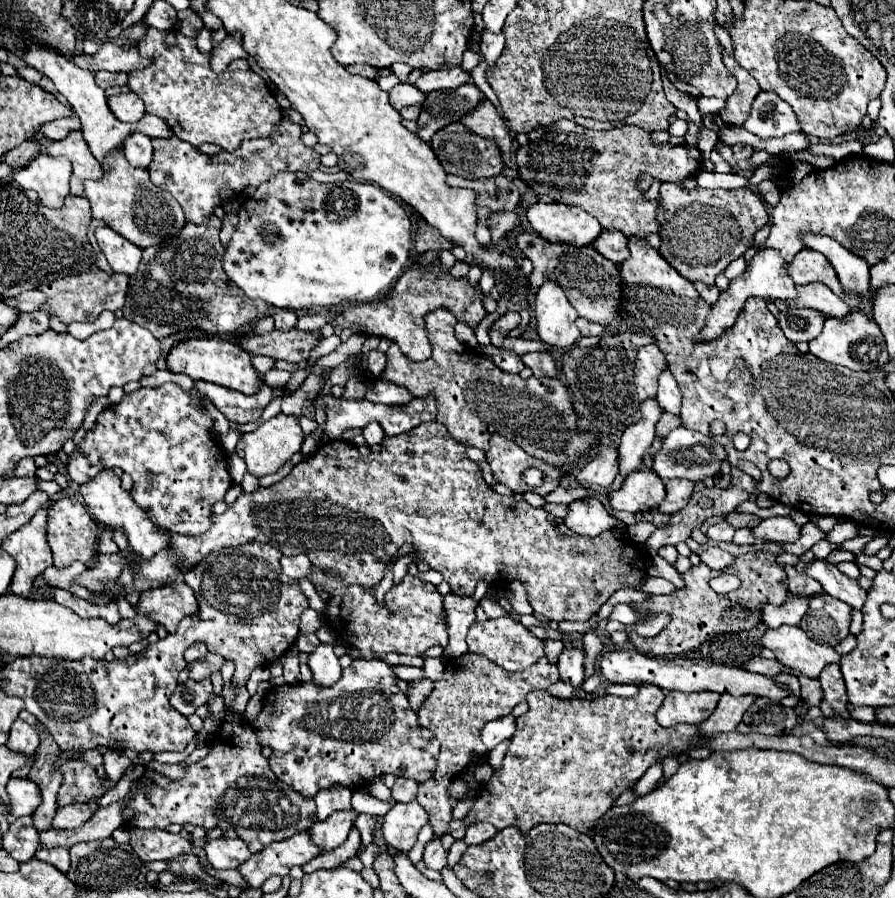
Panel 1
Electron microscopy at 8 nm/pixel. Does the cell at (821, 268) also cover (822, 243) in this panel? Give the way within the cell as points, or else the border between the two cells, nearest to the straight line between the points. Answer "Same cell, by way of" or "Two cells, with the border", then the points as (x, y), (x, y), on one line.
Two cells, with the border (804, 247), (825, 255), (835, 268), (843, 289), (848, 291), (849, 294), (861, 295)

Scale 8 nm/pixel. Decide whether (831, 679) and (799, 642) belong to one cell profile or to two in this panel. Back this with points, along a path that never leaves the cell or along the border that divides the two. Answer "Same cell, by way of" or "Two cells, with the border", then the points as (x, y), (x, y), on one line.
Two cells, with the border (818, 678), (821, 674), (821, 671), (827, 665), (830, 665), (831, 663), (839, 664)

